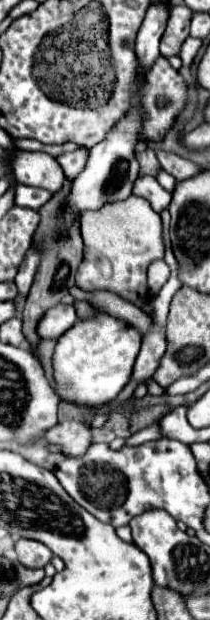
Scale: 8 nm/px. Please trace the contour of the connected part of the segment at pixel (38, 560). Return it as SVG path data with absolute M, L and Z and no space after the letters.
M20 538L16 542L16 552L18 552L20 564L24 564L26 568L44 568L54 556L48 546L28 538Z

